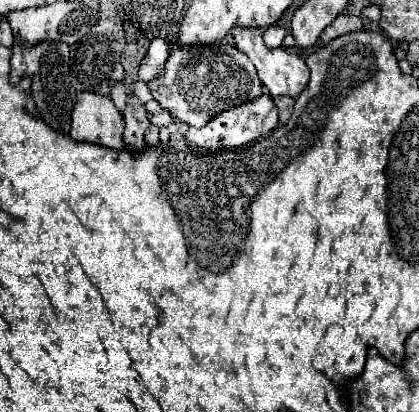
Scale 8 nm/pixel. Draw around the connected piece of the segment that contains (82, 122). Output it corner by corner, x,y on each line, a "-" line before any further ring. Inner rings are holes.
79,92
71,114
71,138
123,150
123,116
107,96

